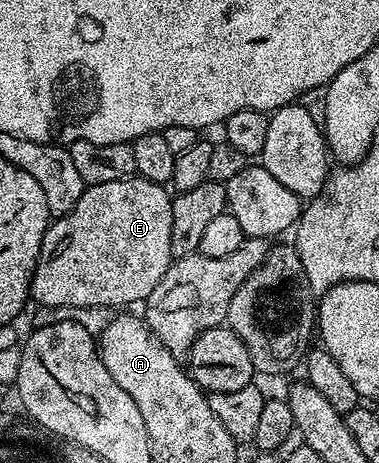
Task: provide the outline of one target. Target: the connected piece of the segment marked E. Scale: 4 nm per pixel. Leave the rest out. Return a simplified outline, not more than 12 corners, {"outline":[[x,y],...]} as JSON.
{"outline":[[89,184],[46,228],[37,306],[130,309],[172,262],[172,195]]}

